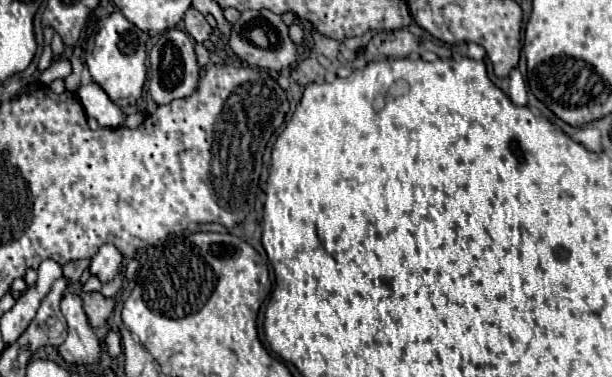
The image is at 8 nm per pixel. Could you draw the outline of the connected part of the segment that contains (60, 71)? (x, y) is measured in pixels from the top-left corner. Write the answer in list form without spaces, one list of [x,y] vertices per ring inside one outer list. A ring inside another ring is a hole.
[[[57,58],[57,60],[53,60],[53,64],[39,76],[39,84],[49,86],[53,80],[57,80],[57,78],[67,78],[71,72],[73,72],[71,62],[69,62],[67,58]]]

